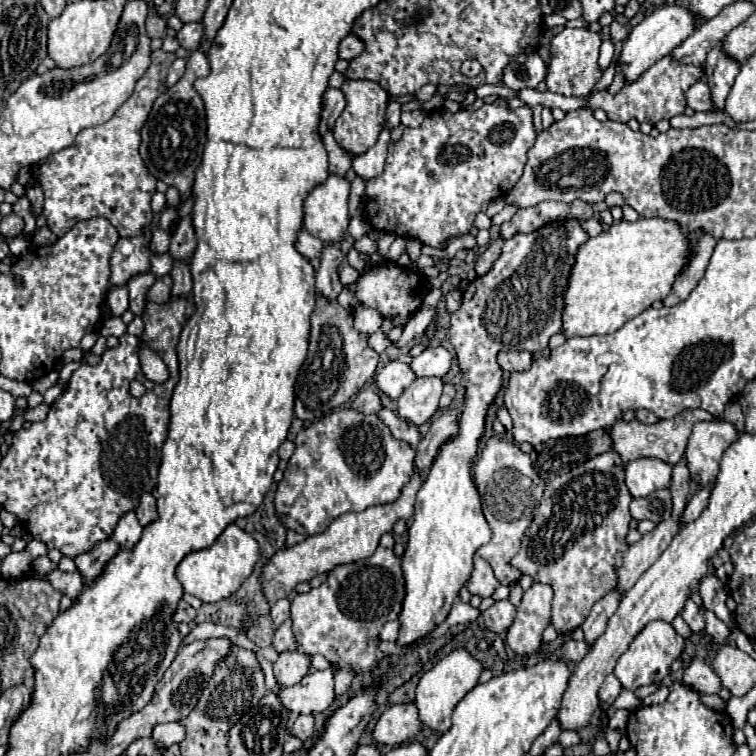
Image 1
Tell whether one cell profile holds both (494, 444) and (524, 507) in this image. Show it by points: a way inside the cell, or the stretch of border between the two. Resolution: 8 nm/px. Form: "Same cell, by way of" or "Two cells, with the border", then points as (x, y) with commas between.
Same cell, by way of (489, 477), (499, 494), (517, 502)

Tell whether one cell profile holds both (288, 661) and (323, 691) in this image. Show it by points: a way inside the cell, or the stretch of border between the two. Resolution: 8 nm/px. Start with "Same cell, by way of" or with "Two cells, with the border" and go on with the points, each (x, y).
Two cells, with the border (280, 687), (289, 687), (298, 684), (312, 670)

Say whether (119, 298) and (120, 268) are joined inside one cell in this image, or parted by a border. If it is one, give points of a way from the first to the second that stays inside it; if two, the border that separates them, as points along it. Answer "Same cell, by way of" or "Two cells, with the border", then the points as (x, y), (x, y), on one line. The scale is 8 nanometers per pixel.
Two cells, with the border (108, 291), (117, 289), (119, 288), (119, 286), (126, 285)

